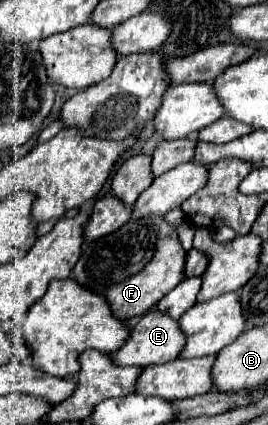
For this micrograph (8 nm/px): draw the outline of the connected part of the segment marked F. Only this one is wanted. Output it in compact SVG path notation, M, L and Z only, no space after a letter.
M147 215L89 243L73 267L73 279L95 293L103 293L117 317L131 319L153 309L185 279L185 257L187 251L177 239L177 229L159 215Z

